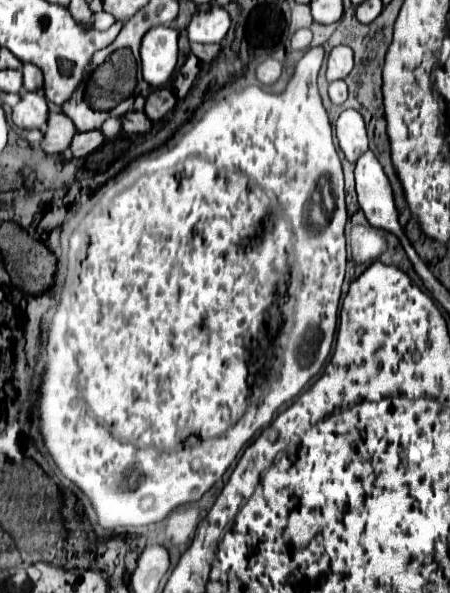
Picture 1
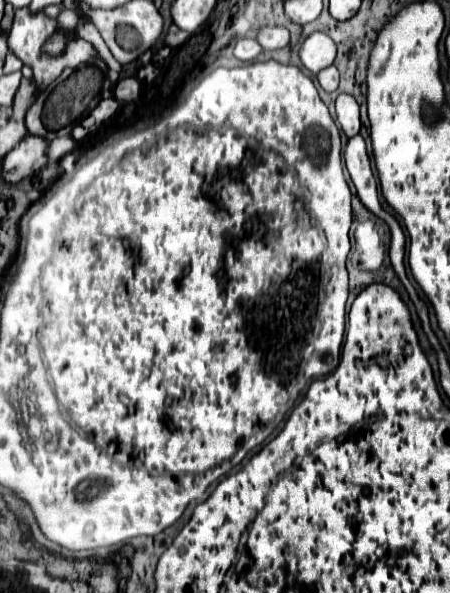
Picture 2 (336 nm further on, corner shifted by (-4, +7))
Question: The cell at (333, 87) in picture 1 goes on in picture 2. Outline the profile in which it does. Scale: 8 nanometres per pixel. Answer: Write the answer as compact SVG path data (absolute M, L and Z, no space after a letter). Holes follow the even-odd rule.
M335 65L319 71L317 79L319 79L319 85L321 85L325 91L329 91L329 93L339 87L339 71L337 71Z

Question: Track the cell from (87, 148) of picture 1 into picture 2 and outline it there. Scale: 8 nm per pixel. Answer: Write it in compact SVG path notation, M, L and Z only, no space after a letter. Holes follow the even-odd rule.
M27 135L13 151L5 155L3 177L11 183L17 183L23 177L33 175L35 171L47 165L47 153L49 143L43 137Z

